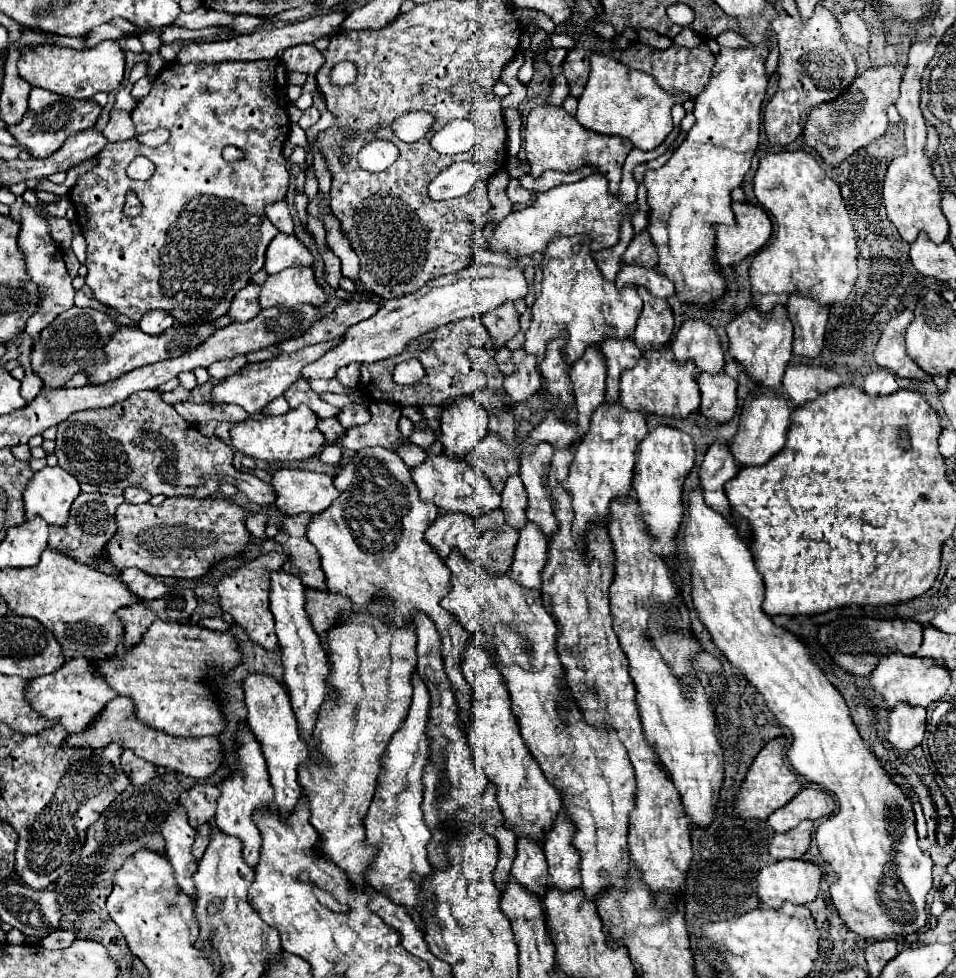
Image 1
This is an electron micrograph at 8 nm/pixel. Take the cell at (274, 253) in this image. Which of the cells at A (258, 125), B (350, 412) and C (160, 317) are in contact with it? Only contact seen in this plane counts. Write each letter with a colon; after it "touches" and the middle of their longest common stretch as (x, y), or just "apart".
A: touches (267, 248)
B: apart
C: apart

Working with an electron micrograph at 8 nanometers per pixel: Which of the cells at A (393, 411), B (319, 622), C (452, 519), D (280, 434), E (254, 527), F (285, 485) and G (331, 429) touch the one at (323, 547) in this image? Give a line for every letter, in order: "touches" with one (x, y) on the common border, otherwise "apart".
A: touches (377, 446)
B: touches (343, 596)
C: touches (429, 543)
D: apart
E: apart
F: touches (334, 500)
G: apart

